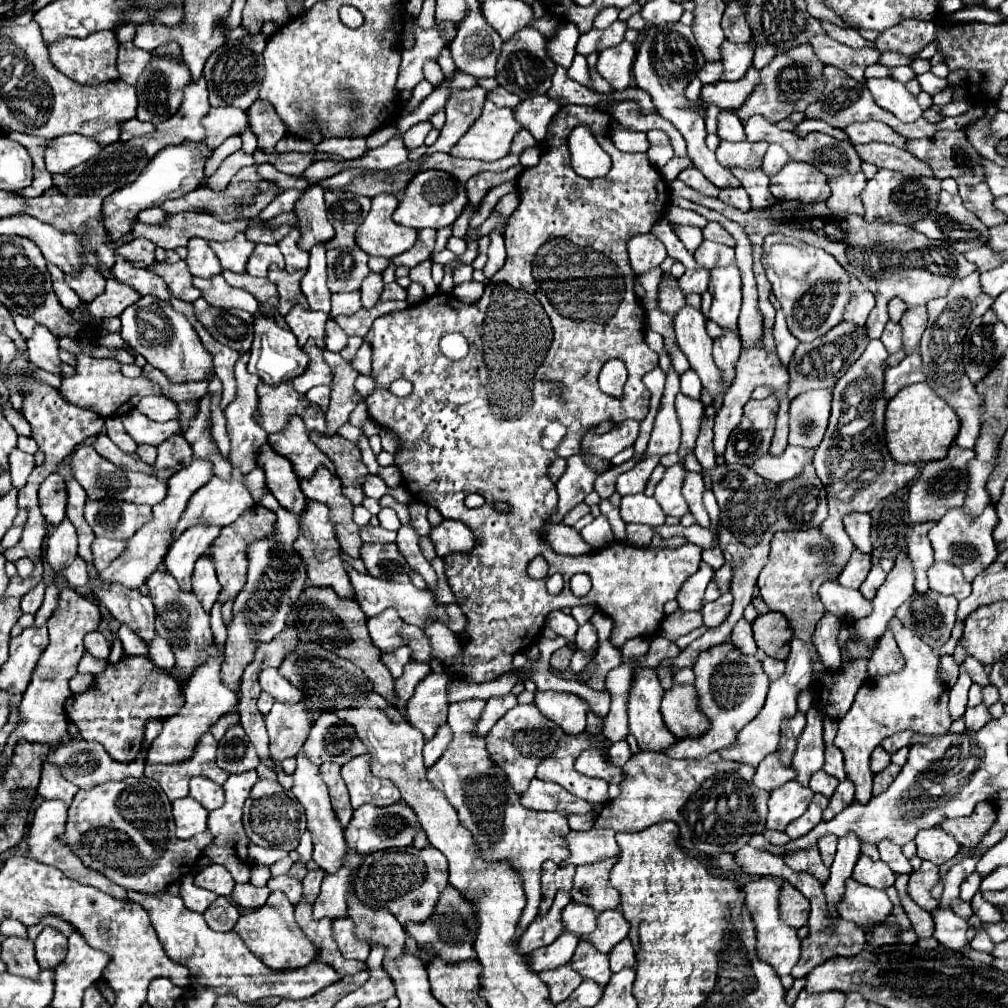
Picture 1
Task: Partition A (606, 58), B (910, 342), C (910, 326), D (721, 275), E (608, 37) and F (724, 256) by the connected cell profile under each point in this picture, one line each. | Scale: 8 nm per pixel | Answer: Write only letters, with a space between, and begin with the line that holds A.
A
B C
D
E
F

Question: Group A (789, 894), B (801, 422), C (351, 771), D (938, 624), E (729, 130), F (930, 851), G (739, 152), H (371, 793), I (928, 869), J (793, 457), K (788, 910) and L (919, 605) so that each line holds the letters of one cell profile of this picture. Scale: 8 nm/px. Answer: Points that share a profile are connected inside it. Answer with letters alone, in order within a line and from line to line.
A K
B
C H
D L
E
F
G
I
J

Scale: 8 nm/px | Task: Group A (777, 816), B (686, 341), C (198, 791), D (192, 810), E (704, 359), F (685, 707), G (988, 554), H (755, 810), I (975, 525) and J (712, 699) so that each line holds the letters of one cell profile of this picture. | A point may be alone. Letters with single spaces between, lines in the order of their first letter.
A
B E
C
D
F
G I
H
J

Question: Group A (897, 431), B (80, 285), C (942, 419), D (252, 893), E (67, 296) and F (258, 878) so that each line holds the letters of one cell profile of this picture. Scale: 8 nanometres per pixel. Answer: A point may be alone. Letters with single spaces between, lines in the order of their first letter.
A C
B
D
E
F

